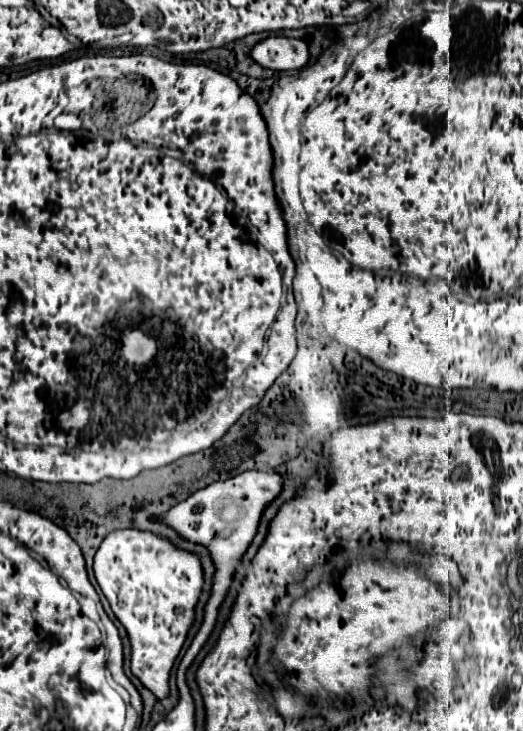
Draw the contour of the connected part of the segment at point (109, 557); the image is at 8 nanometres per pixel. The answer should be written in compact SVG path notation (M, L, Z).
M116 530L104 538L94 556L94 576L108 598L112 612L124 624L130 644L132 644L132 674L142 680L142 684L152 690L160 700L170 694L168 678L170 670L186 642L188 630L194 624L194 608L200 600L204 586L204 570L200 556L174 546L166 536L158 536L142 530Z

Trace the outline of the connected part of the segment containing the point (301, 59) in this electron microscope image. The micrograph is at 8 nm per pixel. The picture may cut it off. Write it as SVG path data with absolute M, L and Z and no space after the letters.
M270 36L254 46L252 58L270 70L296 70L308 62L310 52L304 40Z

